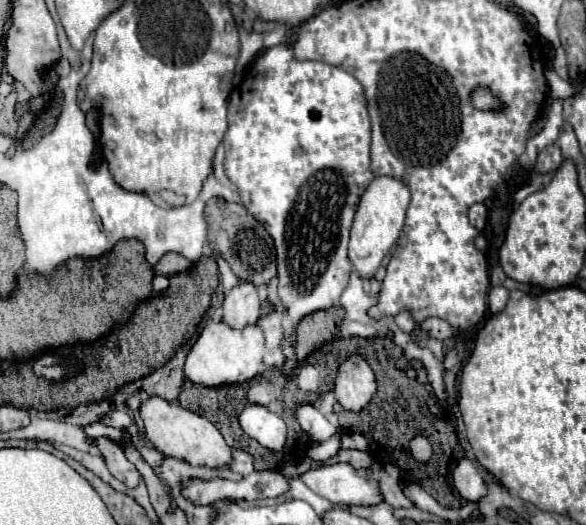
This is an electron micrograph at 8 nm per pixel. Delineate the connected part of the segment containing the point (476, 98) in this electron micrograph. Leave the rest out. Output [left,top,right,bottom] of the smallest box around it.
[470,86,502,112]

